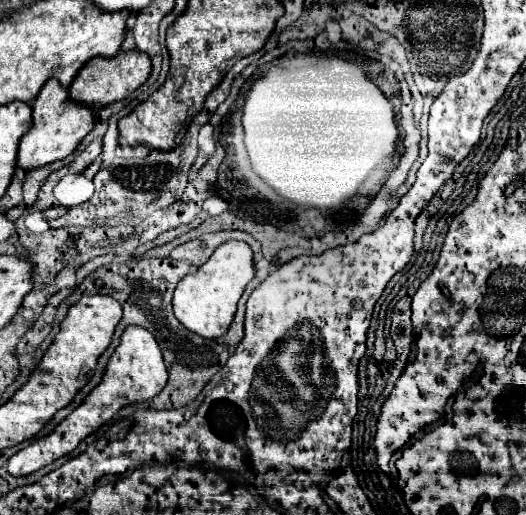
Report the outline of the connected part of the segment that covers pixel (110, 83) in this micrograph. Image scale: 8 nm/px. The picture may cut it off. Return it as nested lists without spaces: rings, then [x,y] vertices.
[[[120,51],[118,55],[104,59],[104,57],[96,57],[90,59],[76,75],[76,79],[72,81],[72,85],[68,87],[68,97],[74,99],[76,103],[84,103],[92,109],[122,101],[124,97],[128,97],[132,91],[136,91],[150,75],[152,63],[150,57],[146,53],[140,51]]]

